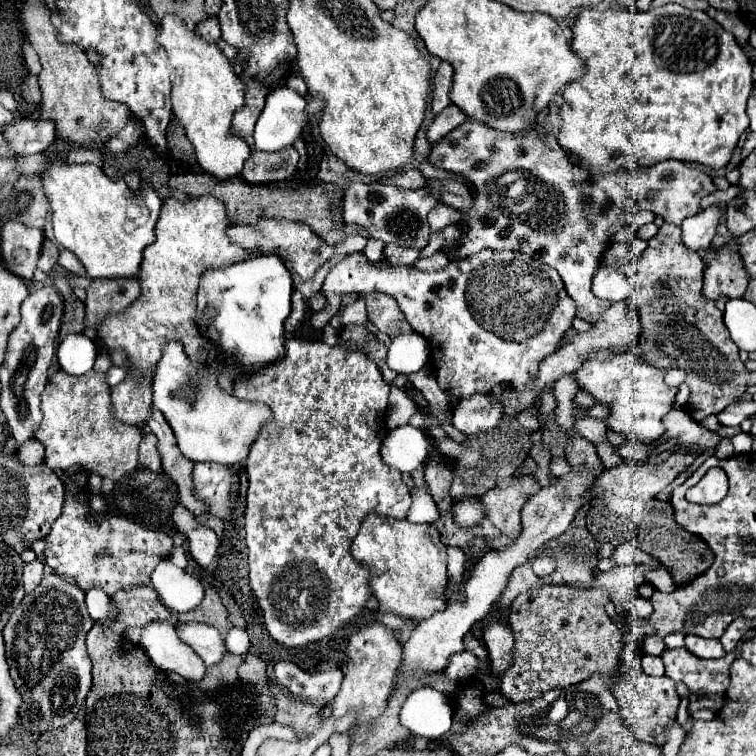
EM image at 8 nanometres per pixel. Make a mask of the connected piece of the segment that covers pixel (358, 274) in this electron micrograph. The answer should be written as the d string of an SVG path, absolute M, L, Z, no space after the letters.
M482 249L472 257L450 261L444 269L432 273L406 265L374 267L362 253L352 253L330 269L320 293L330 297L368 293L368 289L392 295L410 327L430 343L432 371L454 405L472 393L492 393L494 385L508 385L512 391L522 393L534 381L540 361L558 349L560 339L576 317L576 303L566 293L558 271L518 251Z

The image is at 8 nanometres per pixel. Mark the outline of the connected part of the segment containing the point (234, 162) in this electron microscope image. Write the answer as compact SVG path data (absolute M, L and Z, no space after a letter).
M166 15L158 35L160 47L166 49L172 63L172 115L174 121L184 127L186 137L196 149L200 167L218 177L230 179L242 173L244 161L250 157L250 147L228 133L232 115L244 105L242 81L234 73L232 63L220 53L216 43L206 43L176 15Z

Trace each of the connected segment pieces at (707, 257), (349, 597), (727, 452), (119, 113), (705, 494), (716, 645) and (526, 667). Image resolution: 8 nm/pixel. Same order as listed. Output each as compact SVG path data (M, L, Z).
M720 223L716 231L728 237L728 243L720 251L712 251L712 249L704 251L704 261L708 267L704 271L702 295L706 295L708 301L716 301L720 297L742 299L750 279L736 253L738 239L726 229L724 223Z
M288 339L286 341L286 355L284 359L264 367L262 371L258 371L252 377L238 377L234 381L234 395L238 399L246 399L246 401L260 401L266 403L272 413L274 419L262 429L260 439L256 439L256 443L250 447L250 455L246 461L246 471L248 471L248 479L250 479L250 487L248 487L248 503L246 503L246 545L248 545L248 567L250 567L250 587L258 599L260 609L264 611L264 623L268 633L282 645L286 647L302 647L308 645L312 641L320 641L328 635L332 635L336 629L344 627L348 621L352 621L354 617L358 617L364 611L364 605L370 597L370 577L372 577L372 569L364 563L358 563L352 553L350 553L350 543L356 537L362 521L366 519L366 515L376 513L380 517L394 517L394 519L404 519L410 505L412 505L412 497L410 497L410 489L402 479L400 471L394 471L390 467L386 467L382 463L380 457L380 445L386 437L384 431L386 413L388 411L388 398L390 394L390 385L384 383L384 379L380 377L380 369L378 365L364 355L362 351L350 351L344 349L340 345L330 347L322 341L300 341L300 339Z
M724 437L718 441L718 445L714 447L714 455L718 459L728 459L730 455L734 455L734 445L732 445L732 437Z
M24 3L22 25L28 35L28 41L34 45L42 63L42 71L38 75L40 91L42 91L40 119L54 121L56 135L68 143L86 145L86 147L106 143L132 119L130 109L102 95L102 87L98 83L98 69L88 61L82 47L64 45L58 41L58 35L50 23L50 11L46 5Z
M710 468L708 473L686 491L690 503L718 503L728 492L728 478L722 469Z
M696 635L686 637L686 649L700 659L720 659L726 655L718 639L704 639Z
M544 585L518 595L508 611L514 635L514 663L500 675L500 689L512 701L532 701L546 691L588 679L592 673L616 675L618 655L624 647L622 631L606 615L610 593L604 587L584 589L572 585Z

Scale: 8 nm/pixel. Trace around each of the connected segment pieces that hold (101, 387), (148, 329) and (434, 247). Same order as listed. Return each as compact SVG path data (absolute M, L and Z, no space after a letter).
M58 371L42 393L44 421L36 431L36 439L46 447L44 463L60 473L68 467L82 467L100 477L110 477L114 481L122 479L138 467L138 445L142 433L138 427L124 425L112 419L110 387L104 381L104 373L88 371L86 375L68 375Z
M214 197L188 199L186 203L178 199L164 201L156 223L156 241L144 249L138 275L142 285L140 297L124 313L106 315L104 323L96 327L96 333L108 351L122 349L130 369L138 375L156 371L162 347L168 341L180 341L192 361L204 363L212 345L196 323L196 289L200 275L210 267L224 267L250 257L248 251L228 241L228 225L226 209L222 201Z
M432 231L430 243L420 251L420 257L430 257L430 255L438 253L440 247L442 247L442 235L440 235L440 231Z

